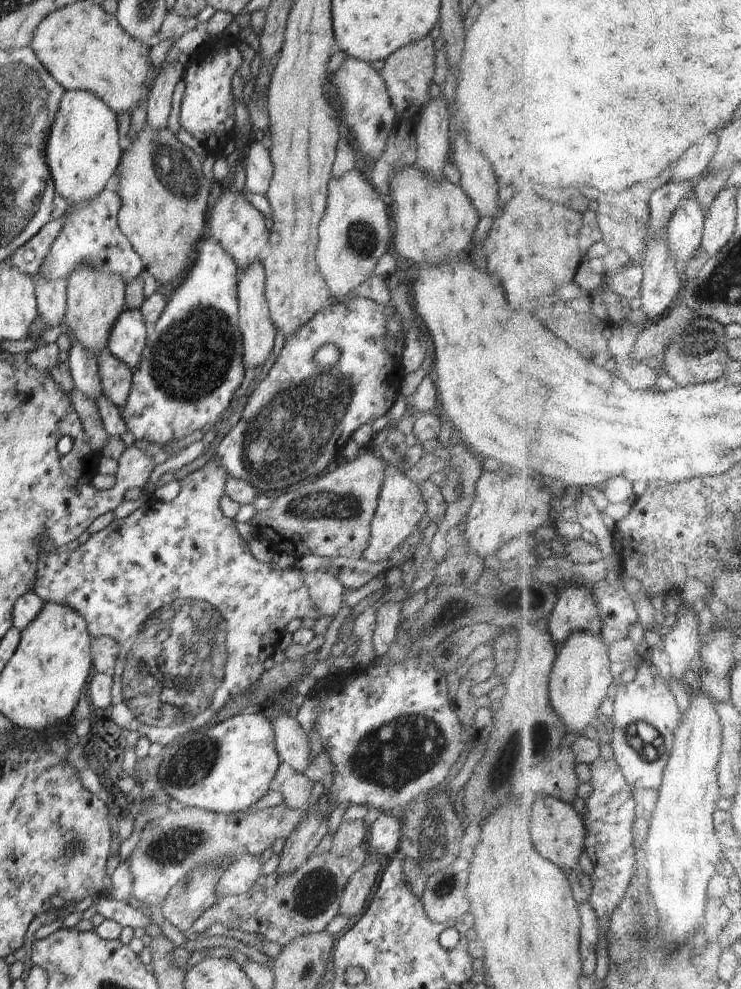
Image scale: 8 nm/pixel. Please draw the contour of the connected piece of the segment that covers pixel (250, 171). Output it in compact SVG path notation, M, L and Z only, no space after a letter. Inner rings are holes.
M254 141L249 145L245 163L245 186L257 195L264 195L269 189L274 167L269 157L269 147L260 141Z

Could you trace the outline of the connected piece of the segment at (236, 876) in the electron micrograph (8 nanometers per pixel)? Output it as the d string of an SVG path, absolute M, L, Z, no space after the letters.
M245 854L236 858L217 882L220 897L239 895L250 890L263 875L261 856Z

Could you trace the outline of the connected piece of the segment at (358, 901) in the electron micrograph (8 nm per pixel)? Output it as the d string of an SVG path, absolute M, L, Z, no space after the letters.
M380 863L363 864L350 878L342 892L339 914L345 914L349 918L362 914L366 908L366 898L376 882L376 876L380 872Z

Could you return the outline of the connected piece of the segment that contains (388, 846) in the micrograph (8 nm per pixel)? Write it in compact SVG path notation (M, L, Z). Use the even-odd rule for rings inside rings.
M382 813L370 826L370 839L367 845L374 846L378 854L390 856L398 850L401 836L400 820L390 816L390 813Z

